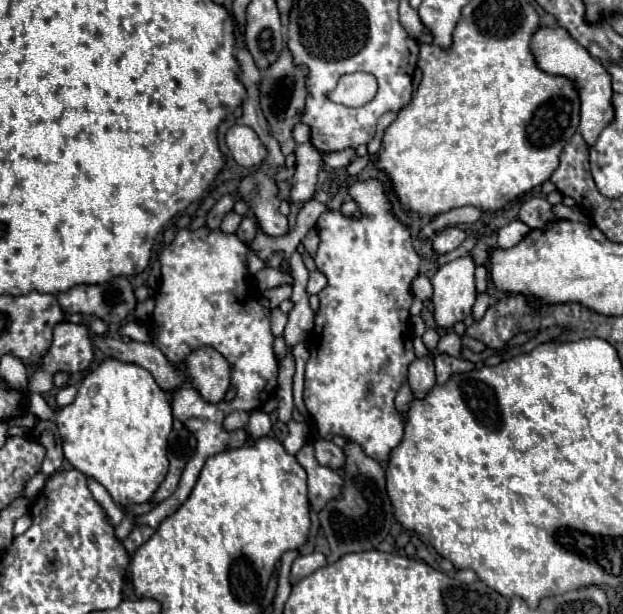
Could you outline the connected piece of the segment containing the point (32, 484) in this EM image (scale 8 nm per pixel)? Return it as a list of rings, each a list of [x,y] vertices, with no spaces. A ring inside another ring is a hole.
[[[38,472],[33,479],[30,479],[27,482],[22,496],[28,499],[30,499],[30,497],[33,498],[45,488],[47,481],[48,477],[45,477],[45,475],[43,475],[41,472]]]

